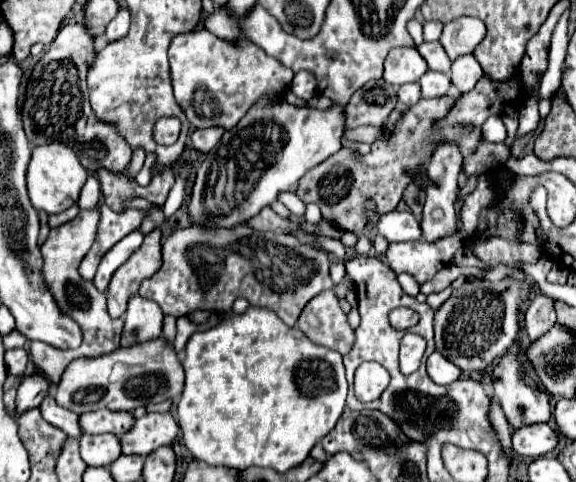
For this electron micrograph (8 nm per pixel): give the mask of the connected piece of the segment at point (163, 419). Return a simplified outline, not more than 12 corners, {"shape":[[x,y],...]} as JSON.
{"shape":[[170,412],[144,414],[120,436],[122,454],[146,456],[172,444]]}

